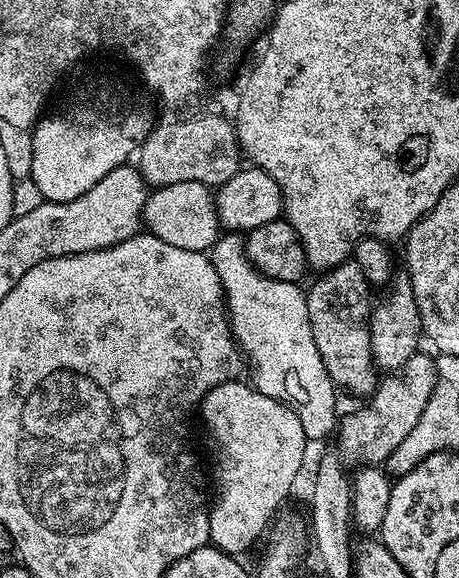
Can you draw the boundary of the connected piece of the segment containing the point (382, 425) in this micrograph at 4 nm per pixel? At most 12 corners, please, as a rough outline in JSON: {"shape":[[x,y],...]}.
{"shape":[[412,355],[340,420],[345,465],[381,465],[415,429],[437,384]]}

